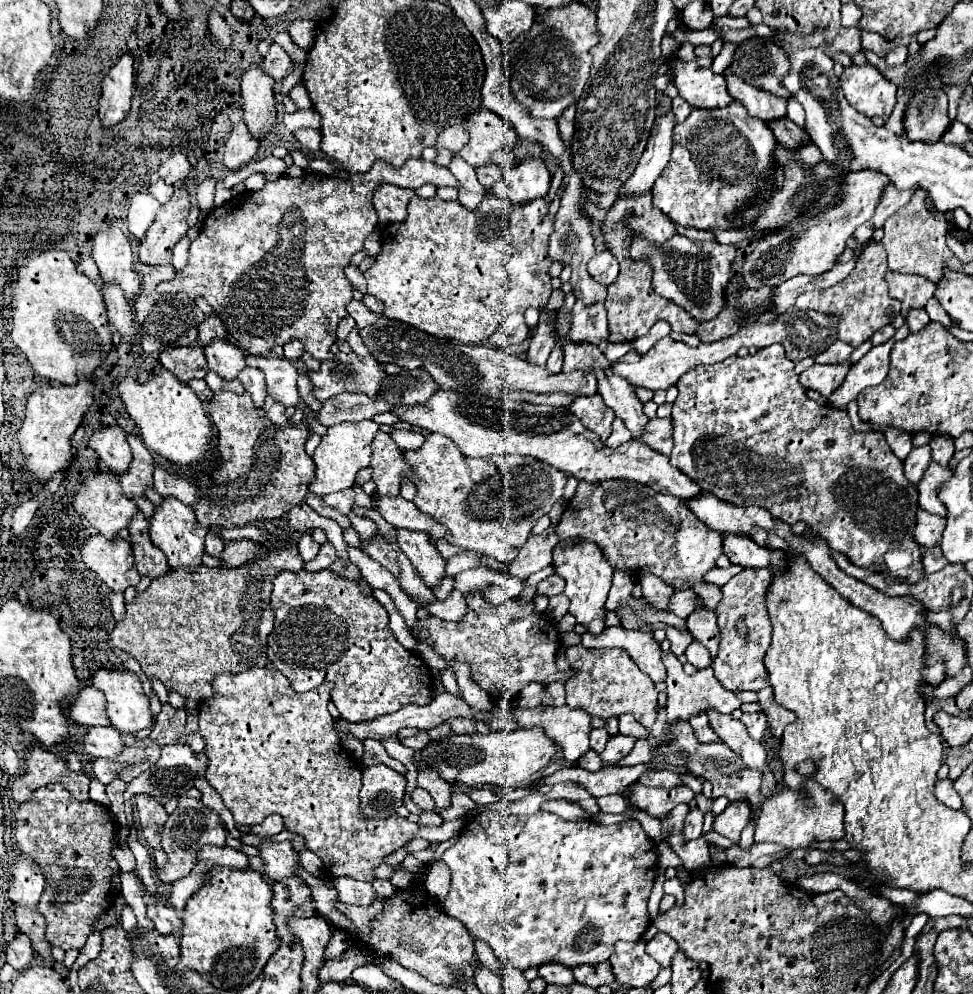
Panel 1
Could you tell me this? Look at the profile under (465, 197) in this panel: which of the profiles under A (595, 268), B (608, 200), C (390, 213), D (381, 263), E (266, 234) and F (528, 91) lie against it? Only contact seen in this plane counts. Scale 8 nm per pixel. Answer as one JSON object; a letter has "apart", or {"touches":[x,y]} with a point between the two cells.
{"A":"apart","B":"apart","C":"apart","D":{"touches":[475,207]},"E":{"touches":[453,175]},"F":"apart"}

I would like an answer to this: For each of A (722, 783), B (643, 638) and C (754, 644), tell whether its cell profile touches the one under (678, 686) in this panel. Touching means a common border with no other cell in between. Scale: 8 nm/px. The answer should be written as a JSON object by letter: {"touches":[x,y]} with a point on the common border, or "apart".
{"A":{"touches":[673,720]},"B":{"touches":[665,667]},"C":{"touches":[721,683]}}

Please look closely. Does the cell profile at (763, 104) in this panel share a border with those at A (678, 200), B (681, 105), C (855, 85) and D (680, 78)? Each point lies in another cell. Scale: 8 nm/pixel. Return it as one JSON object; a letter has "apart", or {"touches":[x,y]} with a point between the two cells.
{"A":{"touches":[747,111]},"B":"apart","C":"apart","D":{"touches":[727,87]}}

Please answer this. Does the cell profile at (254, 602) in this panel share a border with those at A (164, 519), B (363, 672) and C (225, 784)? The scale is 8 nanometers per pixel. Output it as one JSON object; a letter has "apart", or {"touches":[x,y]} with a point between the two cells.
{"A":{"touches":[185,568]},"B":{"touches":[273,611]},"C":{"touches":[230,672]}}

